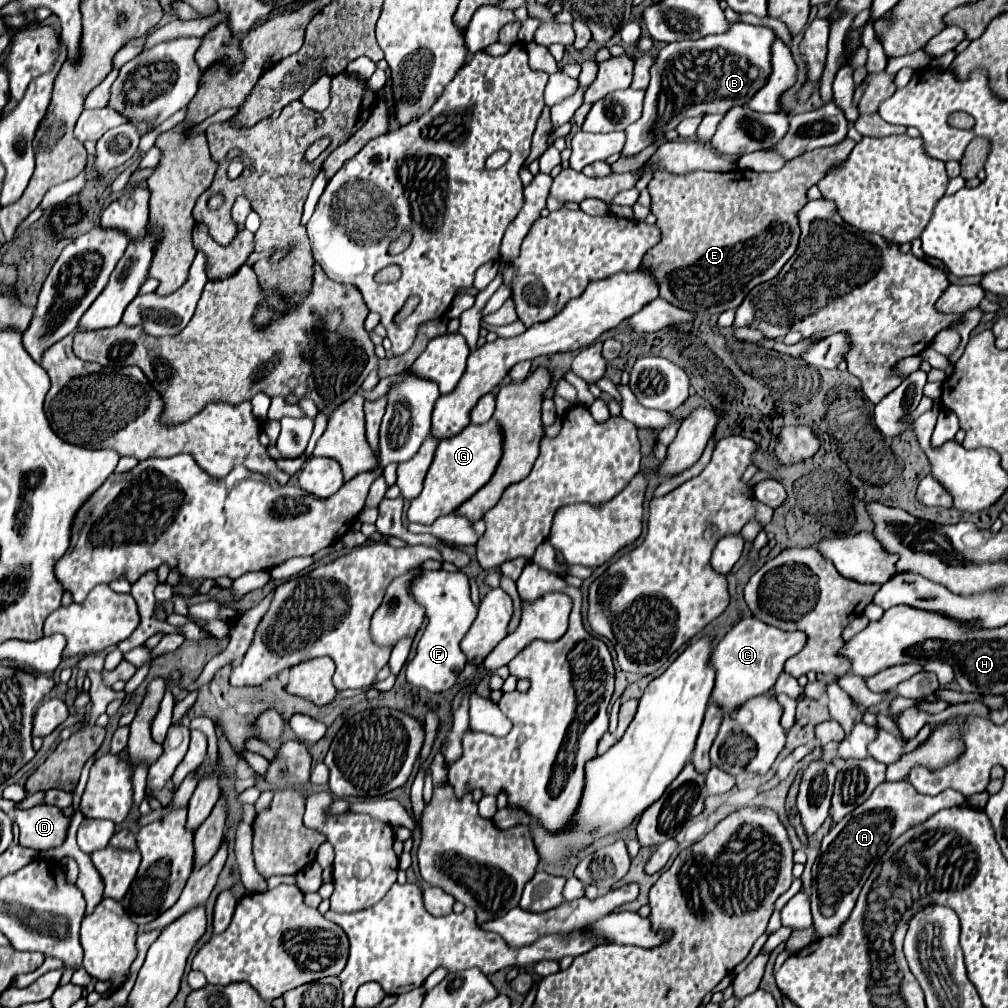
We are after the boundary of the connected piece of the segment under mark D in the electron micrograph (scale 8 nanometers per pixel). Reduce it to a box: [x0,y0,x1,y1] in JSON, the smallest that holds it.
[16,804,70,850]

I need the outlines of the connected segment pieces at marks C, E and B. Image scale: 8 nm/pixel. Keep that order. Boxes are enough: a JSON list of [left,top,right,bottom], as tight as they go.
[[710,616,808,716],[640,138,852,314],[624,22,774,156]]

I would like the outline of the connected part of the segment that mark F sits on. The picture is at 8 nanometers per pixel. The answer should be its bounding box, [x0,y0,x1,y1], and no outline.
[406,570,478,693]

